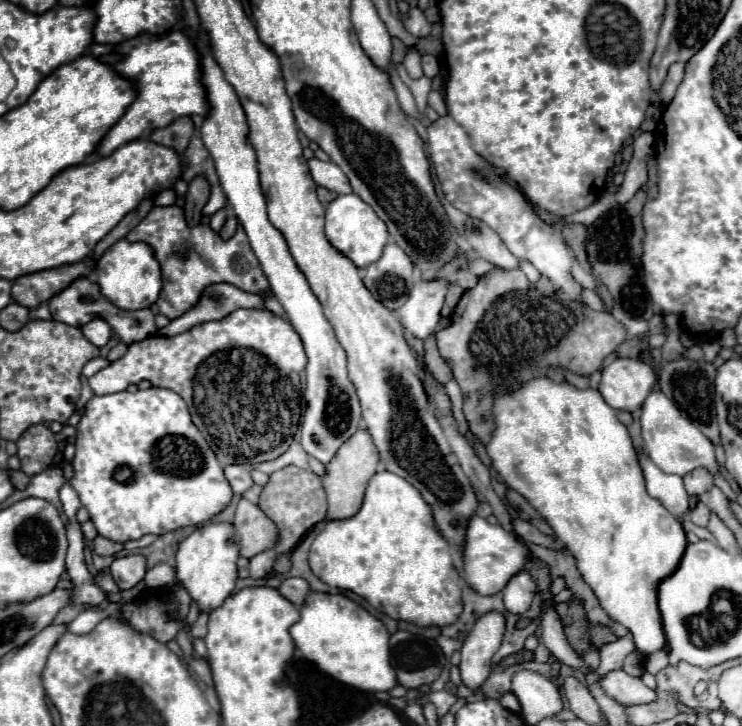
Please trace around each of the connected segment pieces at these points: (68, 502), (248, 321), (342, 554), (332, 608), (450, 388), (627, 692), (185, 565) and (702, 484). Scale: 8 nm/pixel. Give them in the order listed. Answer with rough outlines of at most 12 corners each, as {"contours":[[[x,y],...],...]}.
{"contours":[[[70,483],[62,485],[60,501],[68,519],[82,507]],[[268,309],[152,335],[88,379],[178,393],[222,465],[276,459],[306,353]],[[380,471],[326,521],[310,567],[416,625],[450,625],[460,577],[430,505]],[[310,593],[296,649],[360,691],[398,685],[390,633],[350,597]],[[456,381],[446,383],[452,399],[454,417],[460,431],[466,433],[468,425],[462,413],[462,391]],[[622,669],[598,683],[624,707],[656,701],[656,691]],[[232,523],[186,537],[176,577],[200,611],[214,611],[238,579]],[[704,467],[684,477],[688,495],[702,495],[714,487]]]}

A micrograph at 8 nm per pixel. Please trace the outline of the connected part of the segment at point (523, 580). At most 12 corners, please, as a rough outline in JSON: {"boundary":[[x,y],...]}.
{"boundary":[[520,571],[504,587],[506,609],[520,615],[528,611],[536,583]]}

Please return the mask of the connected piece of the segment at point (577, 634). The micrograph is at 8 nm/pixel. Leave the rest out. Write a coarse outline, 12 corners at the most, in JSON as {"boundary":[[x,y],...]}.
{"boundary":[[580,599],[560,603],[568,643],[586,653],[582,639],[600,647],[618,639],[606,625],[592,625]]}

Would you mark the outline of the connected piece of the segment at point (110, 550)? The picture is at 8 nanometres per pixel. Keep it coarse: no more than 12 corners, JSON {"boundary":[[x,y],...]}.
{"boundary":[[94,539],[94,553],[106,557],[122,551],[122,543]]}

